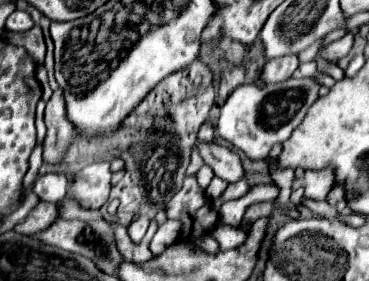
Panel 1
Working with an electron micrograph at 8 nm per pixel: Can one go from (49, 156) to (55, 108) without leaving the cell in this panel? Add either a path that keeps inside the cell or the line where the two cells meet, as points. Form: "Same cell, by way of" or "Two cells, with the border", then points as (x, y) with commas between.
Same cell, by way of (56, 153), (61, 133)

